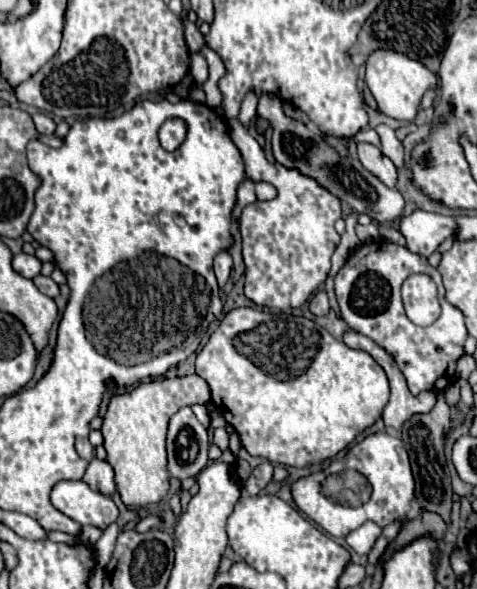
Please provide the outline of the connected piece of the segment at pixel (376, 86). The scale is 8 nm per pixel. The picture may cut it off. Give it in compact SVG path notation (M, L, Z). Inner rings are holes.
M376 50L368 56L366 86L372 92L372 96L376 98L378 110L382 114L394 118L394 120L414 122L424 92L436 82L438 82L436 76L424 64L420 64L416 60L410 60L408 56L398 54L394 50Z

